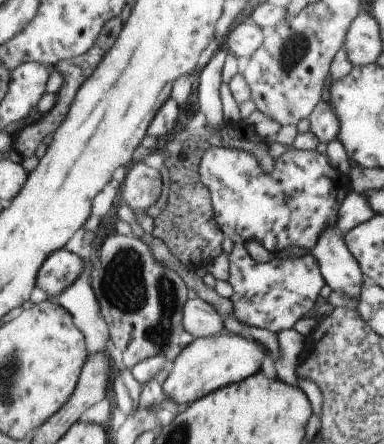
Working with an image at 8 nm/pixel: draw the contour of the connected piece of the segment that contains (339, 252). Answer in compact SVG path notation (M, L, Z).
M335 226L323 228L311 254L331 290L343 292L346 286L358 286L363 281L364 276L356 259L350 254L342 234Z

